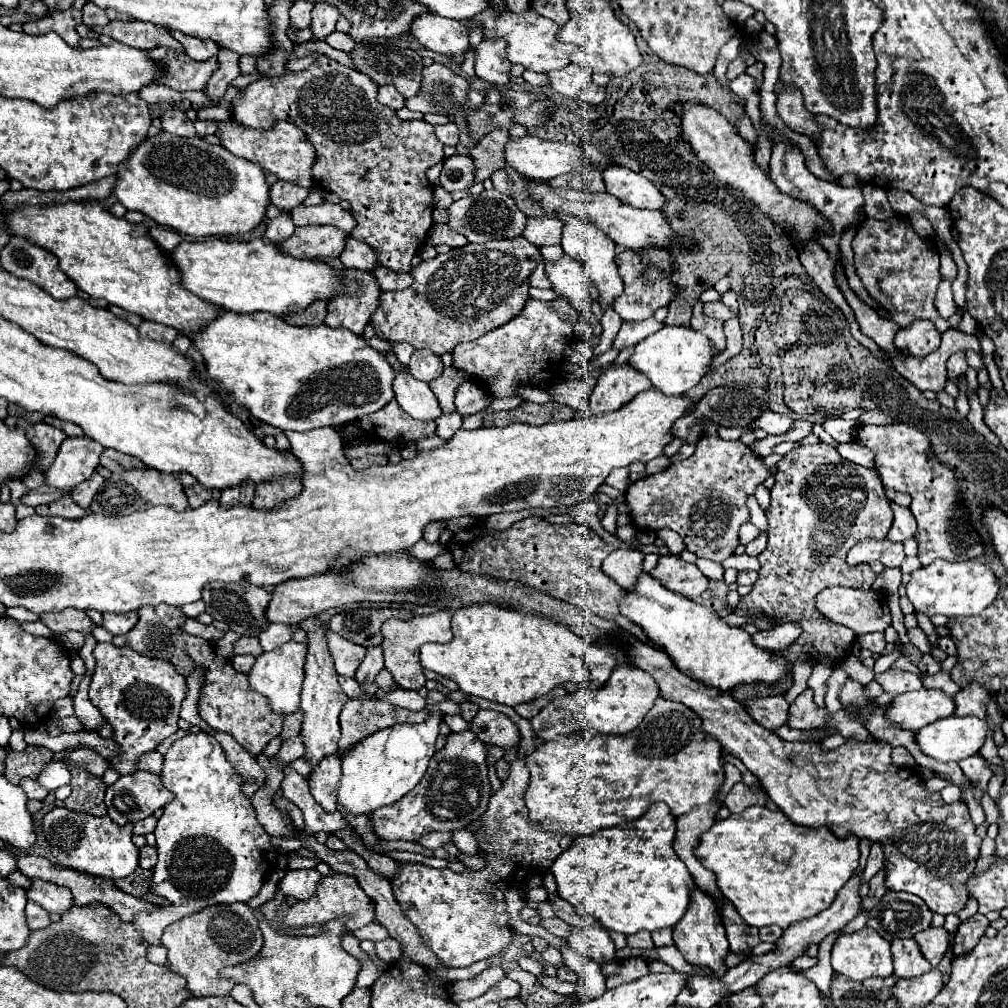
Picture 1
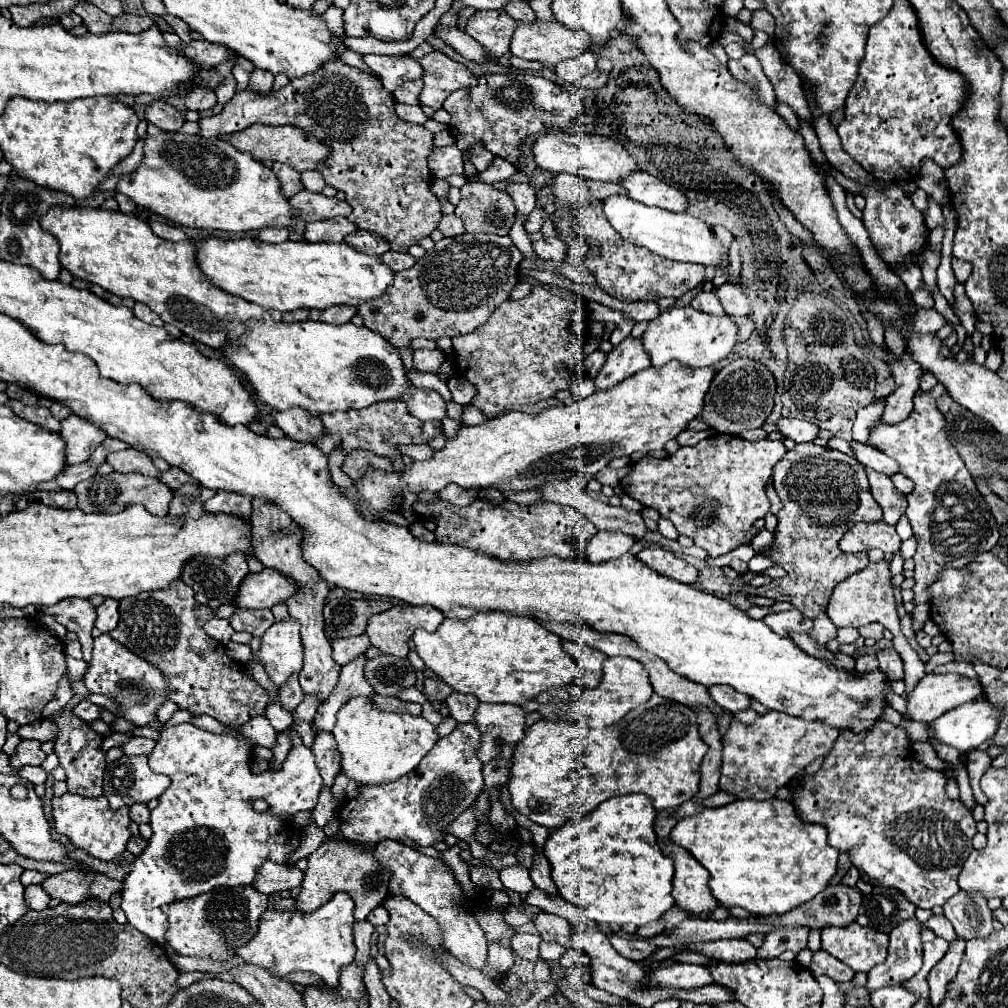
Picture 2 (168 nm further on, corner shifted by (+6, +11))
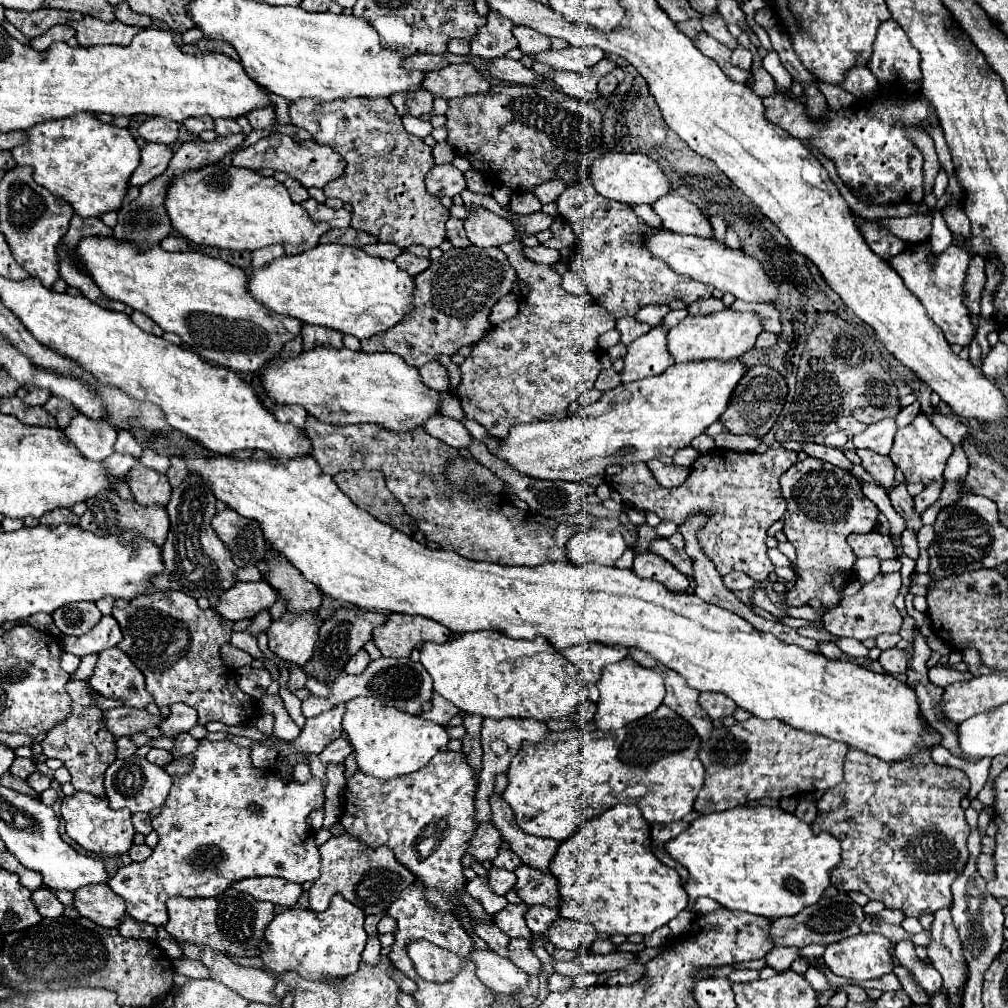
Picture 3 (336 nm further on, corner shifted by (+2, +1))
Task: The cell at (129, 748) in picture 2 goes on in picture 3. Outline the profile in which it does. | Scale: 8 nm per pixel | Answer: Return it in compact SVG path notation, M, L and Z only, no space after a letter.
M151 748L149 754L145 756L149 762L157 764L157 766L167 766L173 758L171 758L171 752L169 750L159 750L159 748Z

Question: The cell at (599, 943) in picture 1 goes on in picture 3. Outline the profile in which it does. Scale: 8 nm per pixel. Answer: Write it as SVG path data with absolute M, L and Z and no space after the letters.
M525 864L515 870L515 876L517 876L515 892L527 906L549 906L549 908L561 906L559 882L555 880L555 876L543 874Z

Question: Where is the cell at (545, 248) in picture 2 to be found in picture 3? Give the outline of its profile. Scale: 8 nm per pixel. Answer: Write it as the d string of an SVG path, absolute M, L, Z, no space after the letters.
M535 246L535 248L523 248L523 256L533 260L533 262L539 262L539 264L547 264L547 266L553 266L561 260L559 252L557 250L551 250L551 248L545 248L545 246Z

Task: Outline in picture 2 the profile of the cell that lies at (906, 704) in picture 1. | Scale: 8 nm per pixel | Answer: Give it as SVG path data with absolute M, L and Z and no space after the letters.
M925 674L917 688L907 694L907 712L913 720L929 722L945 712L977 700L983 694L981 680L961 674Z

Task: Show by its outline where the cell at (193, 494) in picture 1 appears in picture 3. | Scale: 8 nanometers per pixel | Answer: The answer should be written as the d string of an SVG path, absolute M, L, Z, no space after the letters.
M171 458L171 466L169 466L169 470L167 470L167 478L169 478L169 484L173 486L173 488L177 488L185 478L187 478L187 466L185 466L185 462L181 460L181 458Z

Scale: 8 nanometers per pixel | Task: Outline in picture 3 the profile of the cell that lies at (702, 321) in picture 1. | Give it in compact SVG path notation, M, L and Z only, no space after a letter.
M707 298L707 300L697 300L697 302L691 302L687 306L689 314L715 314L715 312L721 312L725 306L721 300L717 298Z

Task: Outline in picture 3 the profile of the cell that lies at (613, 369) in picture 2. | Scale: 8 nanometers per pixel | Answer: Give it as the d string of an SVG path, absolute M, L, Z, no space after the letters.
M655 326L627 346L627 354L623 358L625 368L621 372L623 384L661 374L673 364L671 356L667 354L665 336L667 336L667 330L661 326Z

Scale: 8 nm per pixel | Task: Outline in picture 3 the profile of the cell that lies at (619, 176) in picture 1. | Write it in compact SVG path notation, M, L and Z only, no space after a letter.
M665 194L659 200L655 200L651 208L659 214L659 218L663 220L663 228L667 230L713 238L713 228L709 224L709 218L705 218L695 204L691 204L681 196Z

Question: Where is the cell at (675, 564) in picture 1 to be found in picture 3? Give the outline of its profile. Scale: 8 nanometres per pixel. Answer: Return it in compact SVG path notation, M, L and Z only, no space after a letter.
M635 552L635 562L633 562L633 572L641 578L651 578L659 580L673 592L683 592L689 588L689 578L681 574L673 564L669 564L665 558L653 554L653 552Z

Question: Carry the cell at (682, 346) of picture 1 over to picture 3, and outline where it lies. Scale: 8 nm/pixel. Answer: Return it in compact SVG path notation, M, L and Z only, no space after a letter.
M725 308L719 314L711 316L687 316L667 334L667 350L675 362L693 362L693 360L719 360L729 362L753 348L755 338L761 332L761 322L751 312L731 312Z

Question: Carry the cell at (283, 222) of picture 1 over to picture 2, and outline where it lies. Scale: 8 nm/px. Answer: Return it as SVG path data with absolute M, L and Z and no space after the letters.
M263 228L257 234L257 240L267 242L267 244L279 244L289 240L289 232L285 228Z

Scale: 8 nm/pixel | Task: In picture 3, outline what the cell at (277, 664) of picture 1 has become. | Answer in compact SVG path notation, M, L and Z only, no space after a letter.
M287 612L281 620L275 620L267 630L269 648L281 658L297 666L305 666L313 658L313 646L317 640L317 630L321 626L317 614L295 616Z

